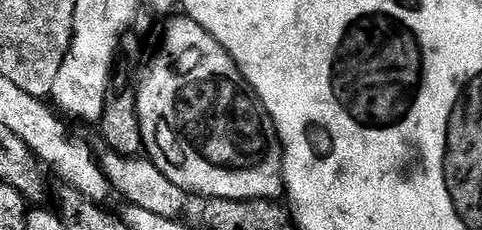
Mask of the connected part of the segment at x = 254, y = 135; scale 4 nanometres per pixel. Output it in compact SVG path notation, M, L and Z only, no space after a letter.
M172 16L167 19L169 22L164 26L164 35L160 38L160 47L153 54L151 51L146 65L138 74L138 85L136 86L138 124L140 125L147 157L151 158L152 163L163 172L166 180L178 184L178 188L182 188L184 193L189 196L201 194L201 199L204 200L209 198L225 198L226 200L279 199L284 194L284 160L280 148L280 137L276 134L274 124L269 120L268 114L264 111L260 101L256 99L256 95L249 90L248 83L241 76L236 62L225 52L222 44L218 44L218 40L214 40L214 36L206 33L192 18L187 16L176 17Z

